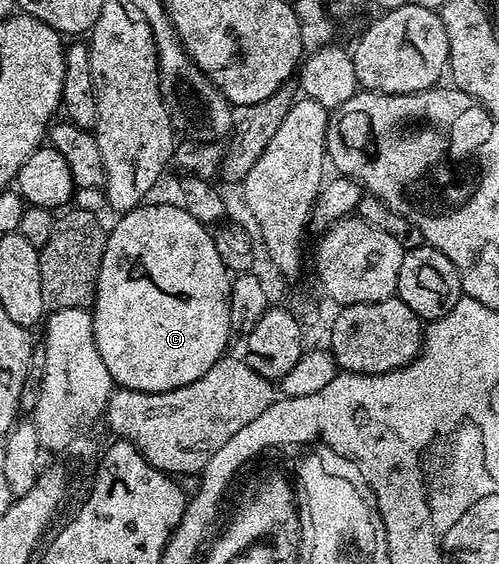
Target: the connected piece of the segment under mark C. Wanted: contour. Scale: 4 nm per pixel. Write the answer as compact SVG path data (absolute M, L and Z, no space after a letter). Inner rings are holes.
M145 202L138 208L131 208L129 212L123 213L120 220L107 233L108 241L102 254L102 266L98 270L98 282L96 283L96 298L90 305L92 314L92 329L94 330L94 342L98 346L98 354L102 354L102 362L106 362L106 370L110 370L110 378L113 385L120 388L129 388L135 392L165 392L174 390L178 386L186 386L214 362L218 362L225 355L224 347L228 344L228 336L233 335L230 326L230 290L232 289L232 276L219 257L218 248L215 245L214 235L198 218L194 218L183 206L176 204L152 204Z

